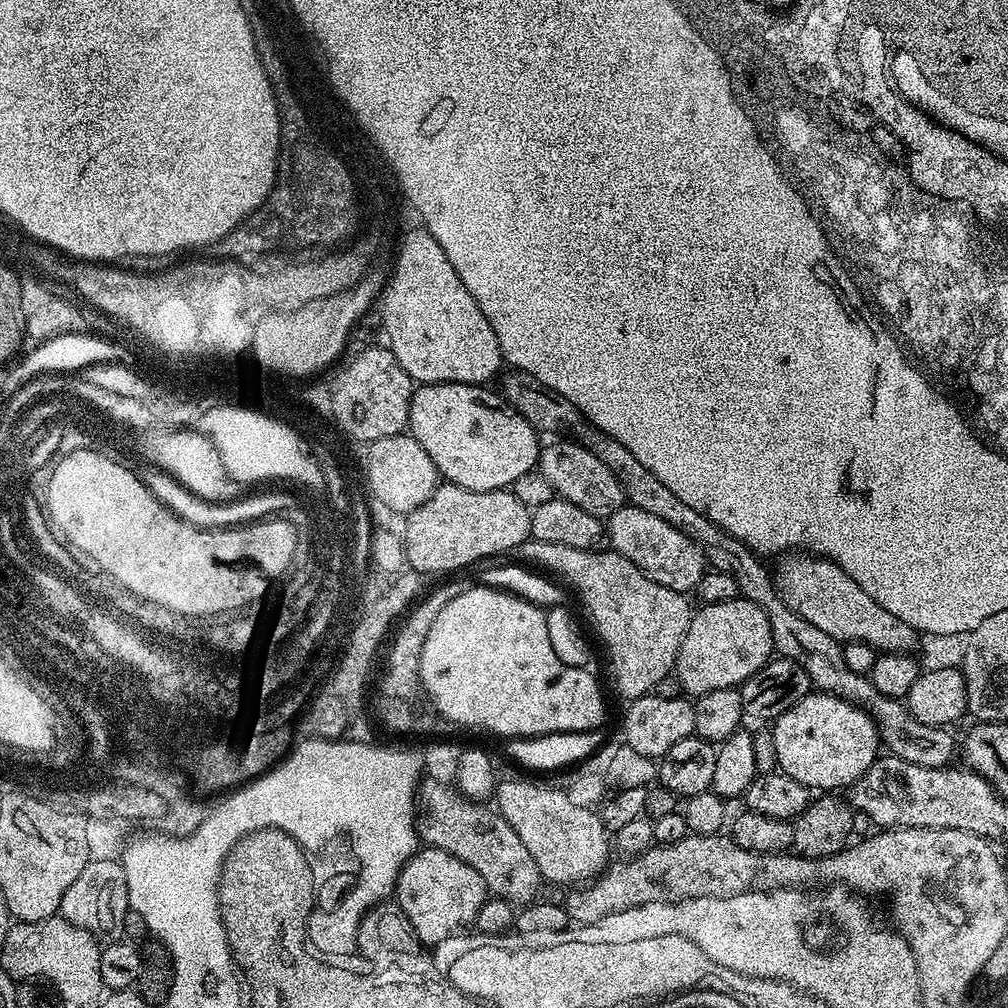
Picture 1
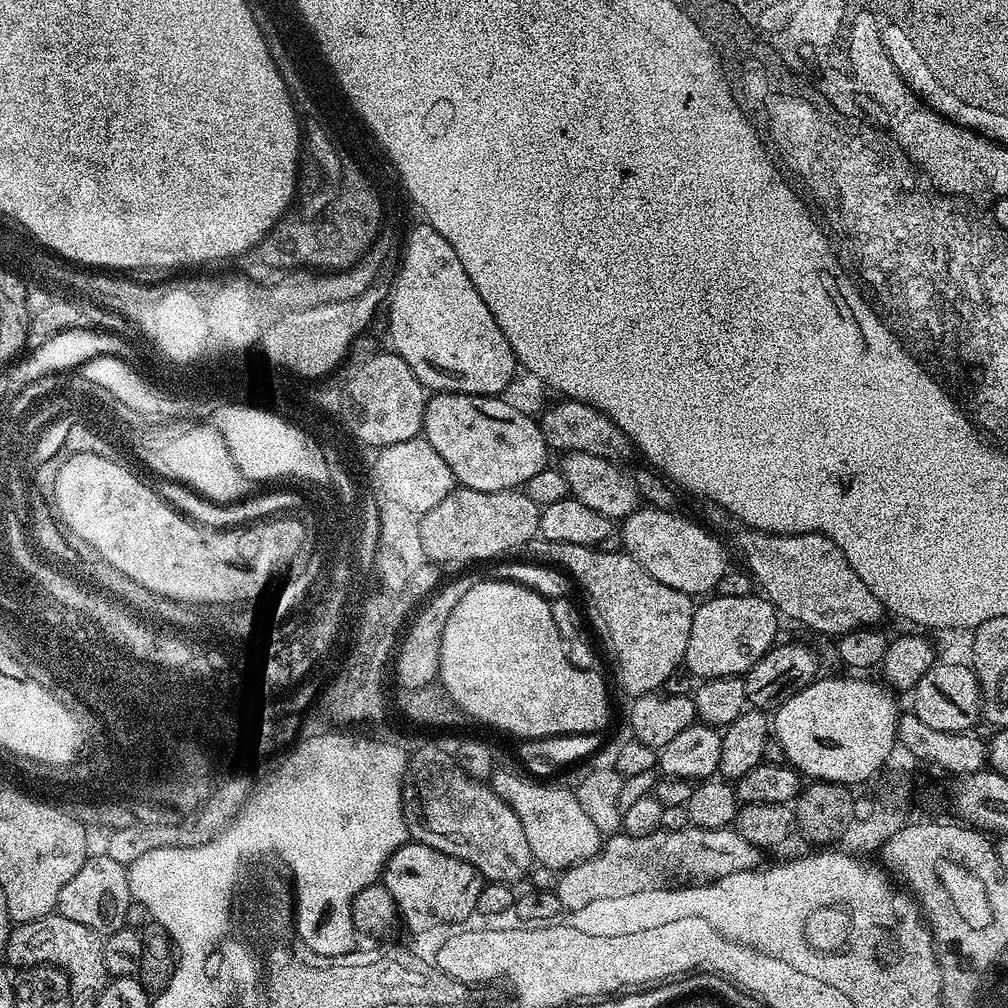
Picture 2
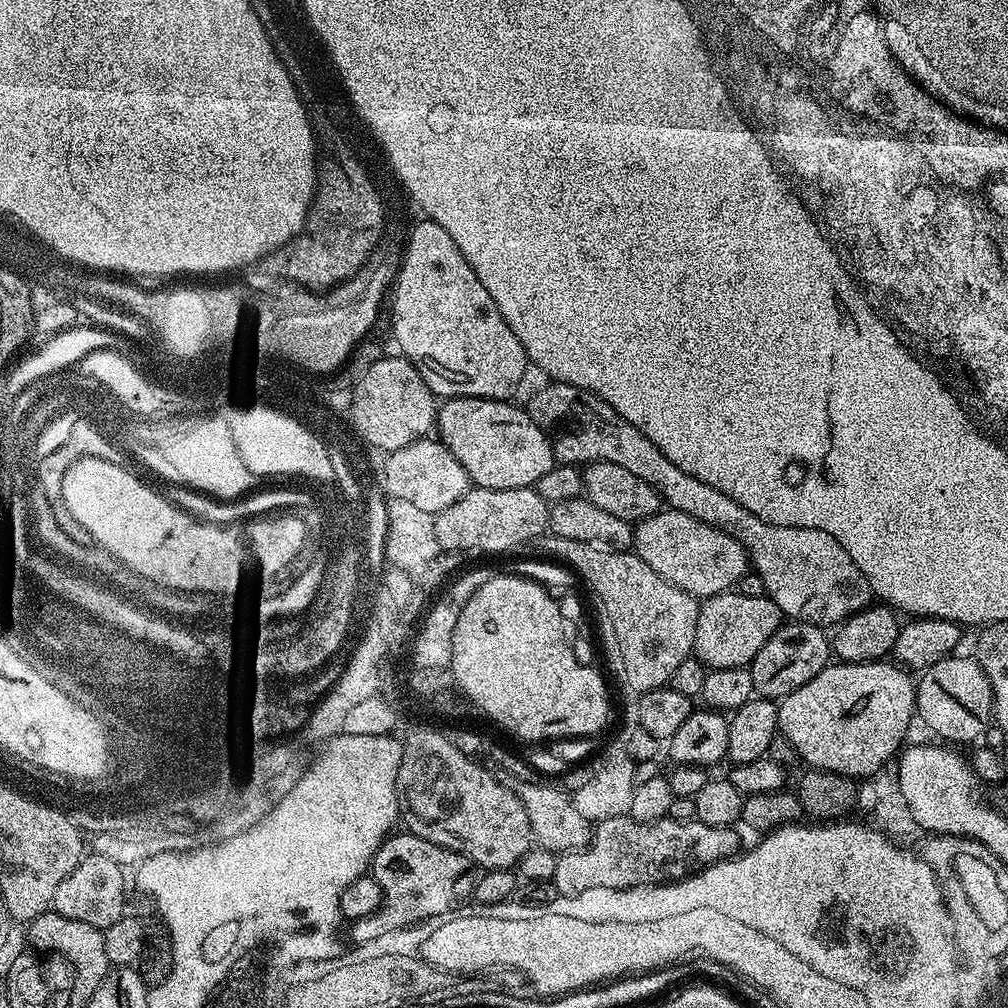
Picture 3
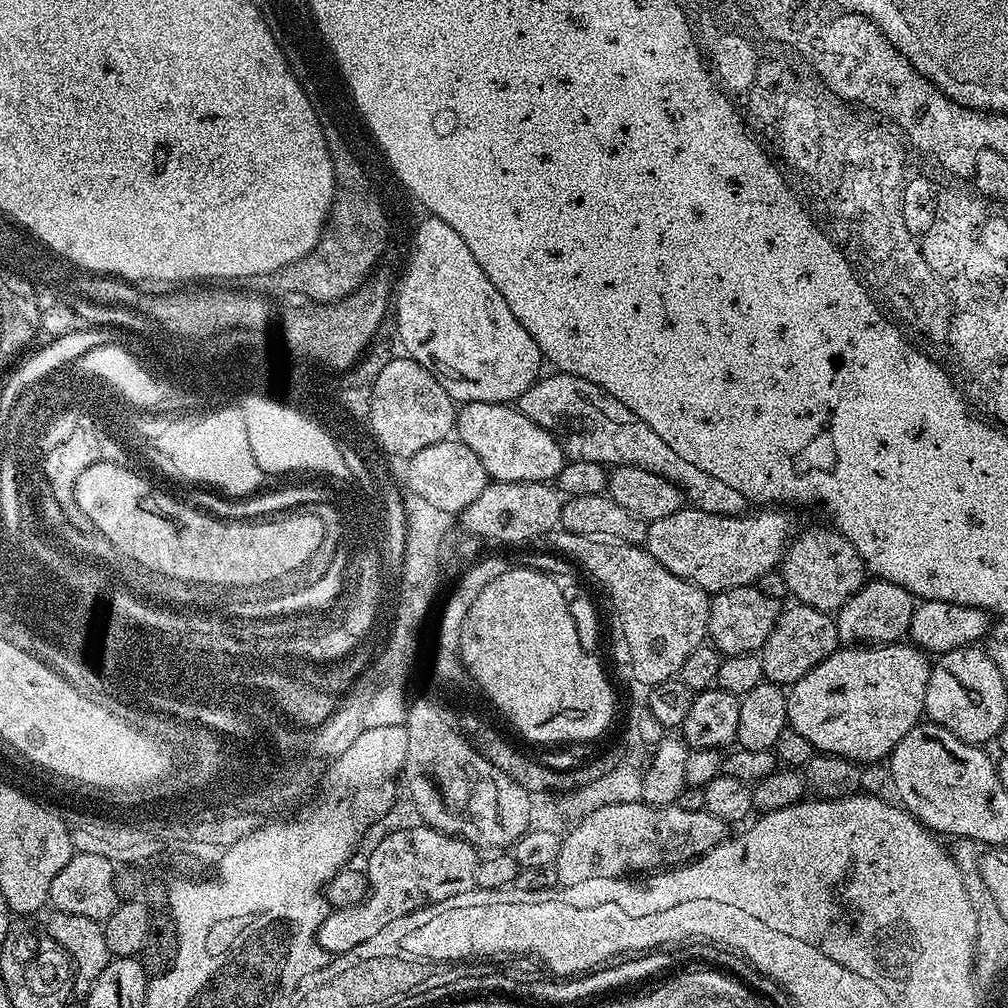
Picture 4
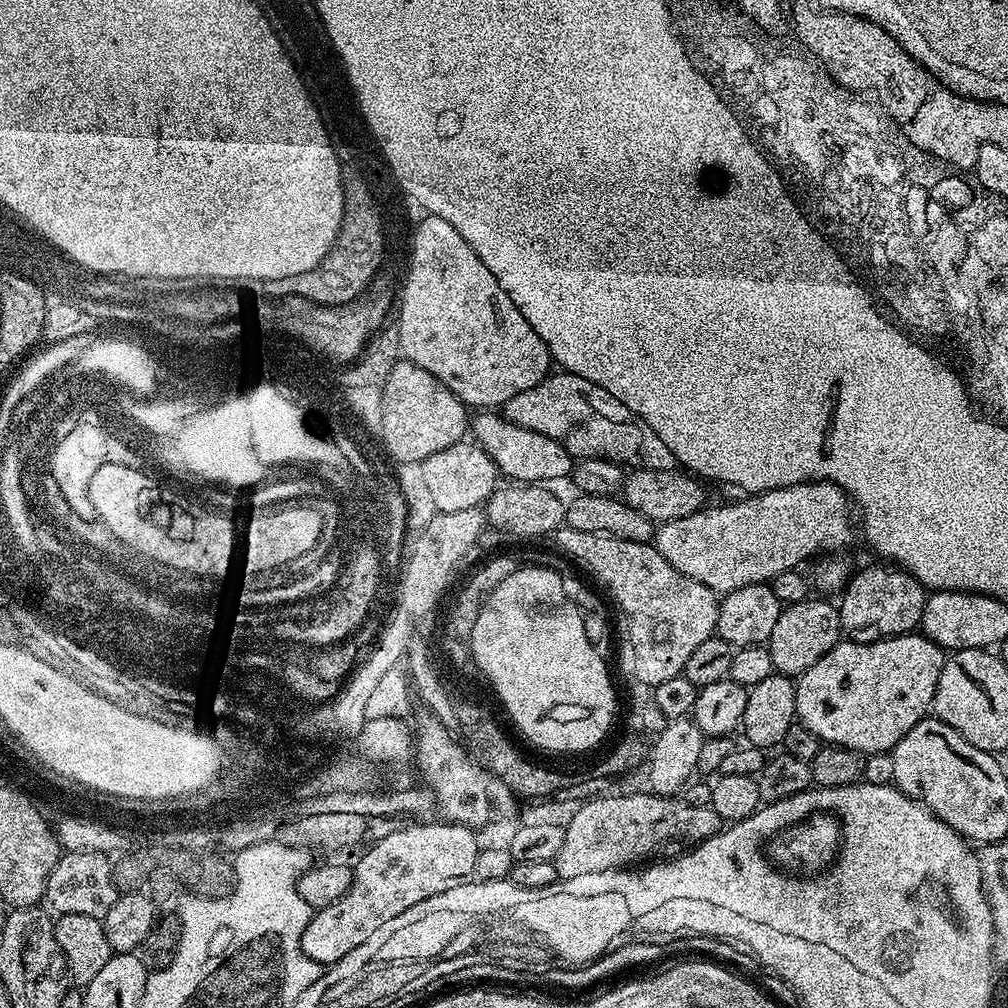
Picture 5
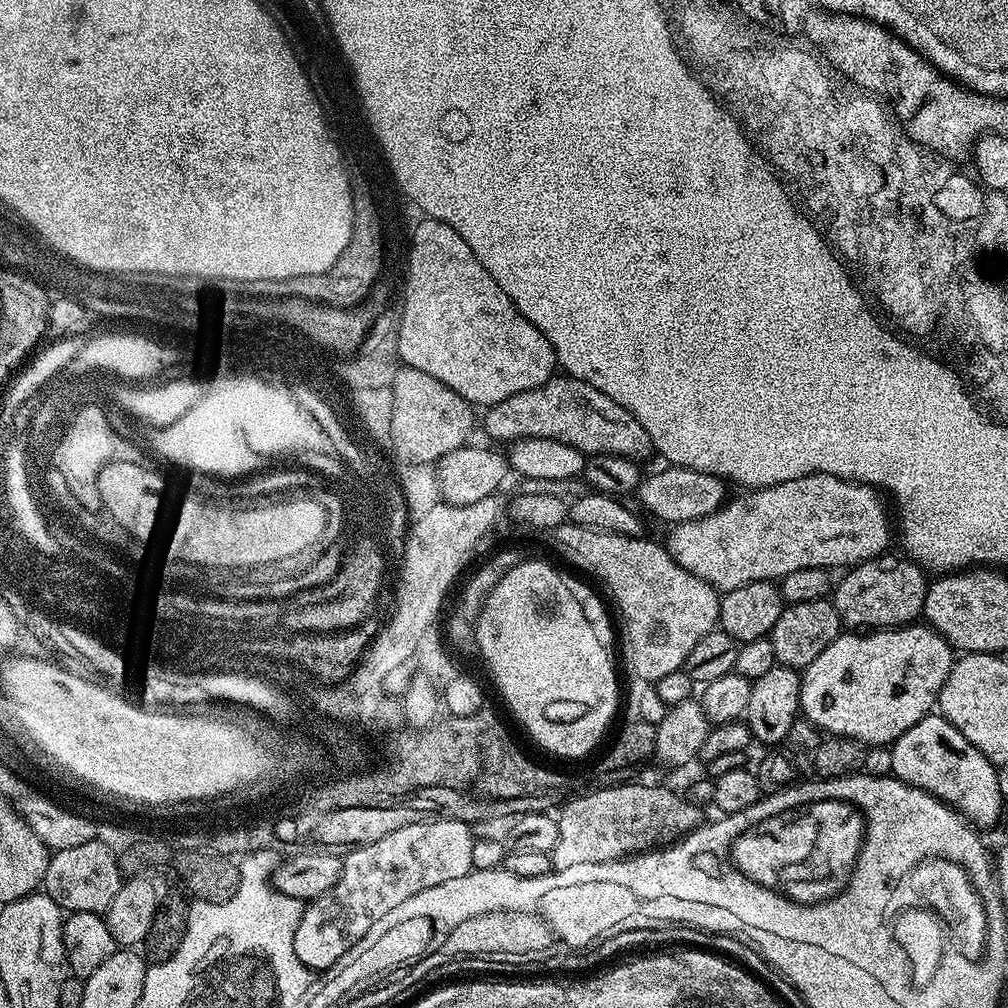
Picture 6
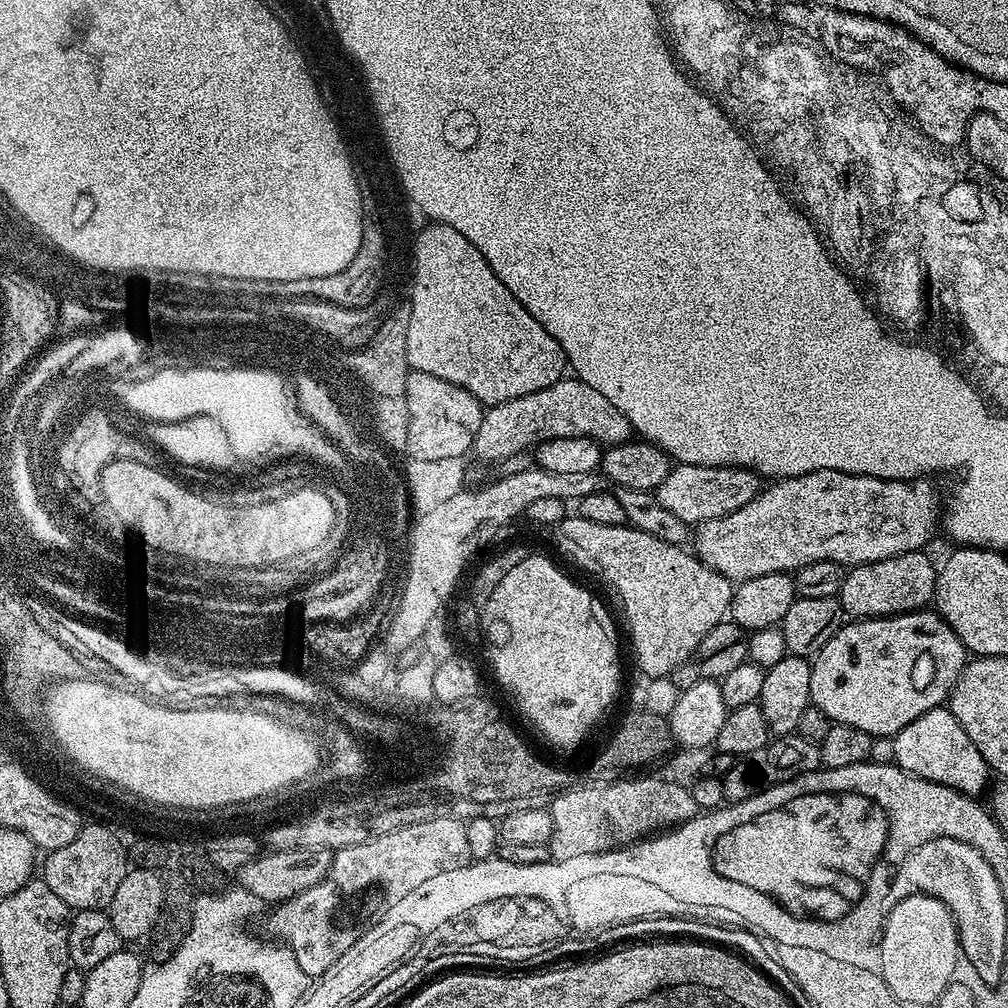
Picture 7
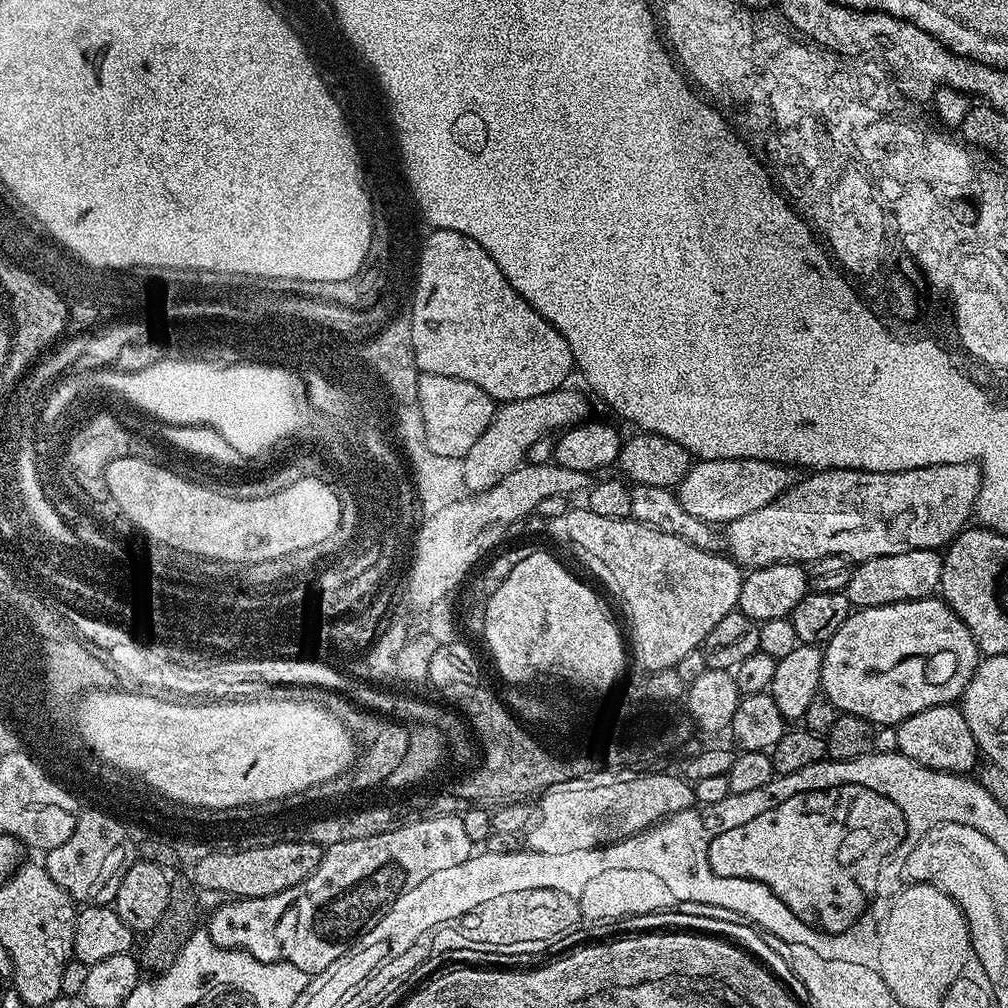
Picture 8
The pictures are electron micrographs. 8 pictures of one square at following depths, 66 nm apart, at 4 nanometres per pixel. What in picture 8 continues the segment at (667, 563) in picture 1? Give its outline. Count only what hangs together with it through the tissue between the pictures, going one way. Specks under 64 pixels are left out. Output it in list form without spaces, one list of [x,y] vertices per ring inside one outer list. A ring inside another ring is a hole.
[[[975,462],[931,464],[925,468],[901,472],[825,468],[805,476],[808,477],[805,480],[797,479],[791,488],[774,498],[774,502],[762,506],[762,510],[754,510],[726,525],[727,555],[741,569],[751,570],[771,564],[807,566],[813,560],[826,558],[830,554],[838,554],[845,556],[847,560],[859,562],[882,558],[886,554],[906,554],[906,550],[943,549],[973,519],[982,479],[980,465]]]

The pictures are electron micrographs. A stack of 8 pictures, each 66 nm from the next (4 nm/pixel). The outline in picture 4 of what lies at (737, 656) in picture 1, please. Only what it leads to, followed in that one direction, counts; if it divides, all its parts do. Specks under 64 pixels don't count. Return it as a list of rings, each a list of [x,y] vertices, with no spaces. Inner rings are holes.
[[[759,586],[728,588],[711,597],[708,605],[707,639],[711,647],[724,656],[746,656],[759,653],[774,630],[782,611],[781,601],[763,592]]]

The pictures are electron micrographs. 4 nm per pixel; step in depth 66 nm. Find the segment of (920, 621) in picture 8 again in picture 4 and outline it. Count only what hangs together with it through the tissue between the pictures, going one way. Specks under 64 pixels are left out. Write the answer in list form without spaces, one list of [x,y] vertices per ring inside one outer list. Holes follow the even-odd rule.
[[[908,642],[841,647],[791,685],[787,693],[789,725],[798,730],[817,753],[855,760],[861,766],[875,764],[891,757],[898,742],[921,723],[925,715],[926,682],[931,673],[929,657]]]

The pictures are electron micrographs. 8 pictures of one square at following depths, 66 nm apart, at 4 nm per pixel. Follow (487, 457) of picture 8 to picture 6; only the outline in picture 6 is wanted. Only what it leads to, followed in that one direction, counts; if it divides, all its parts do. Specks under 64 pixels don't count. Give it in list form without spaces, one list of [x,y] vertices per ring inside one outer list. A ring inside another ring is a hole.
[[[567,374],[553,375],[542,386],[534,390],[522,390],[522,394],[514,394],[514,398],[506,398],[506,402],[498,402],[487,409],[484,416],[484,432],[492,440],[508,440],[515,442],[530,438],[550,438],[563,444],[569,444],[589,456],[625,456],[637,462],[644,462],[648,455],[653,455],[652,439],[646,430],[642,430],[642,422],[634,418],[614,398],[606,398],[602,390],[590,386],[590,382],[582,382]]]

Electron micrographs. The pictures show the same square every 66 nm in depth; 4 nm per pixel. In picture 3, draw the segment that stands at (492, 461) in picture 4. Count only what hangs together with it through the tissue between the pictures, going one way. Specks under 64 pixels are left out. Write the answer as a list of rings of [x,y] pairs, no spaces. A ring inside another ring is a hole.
[[[453,396],[439,405],[436,428],[439,439],[458,458],[478,488],[530,488],[554,466],[552,442],[531,415],[508,400]]]

